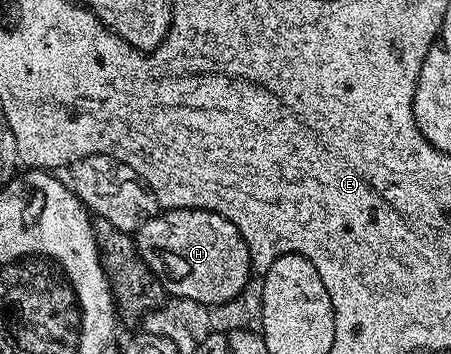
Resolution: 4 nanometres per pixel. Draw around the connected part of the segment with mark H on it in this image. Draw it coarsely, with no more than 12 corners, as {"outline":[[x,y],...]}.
{"outline":[[167,208],[136,233],[163,293],[207,306],[252,280],[228,218]]}

